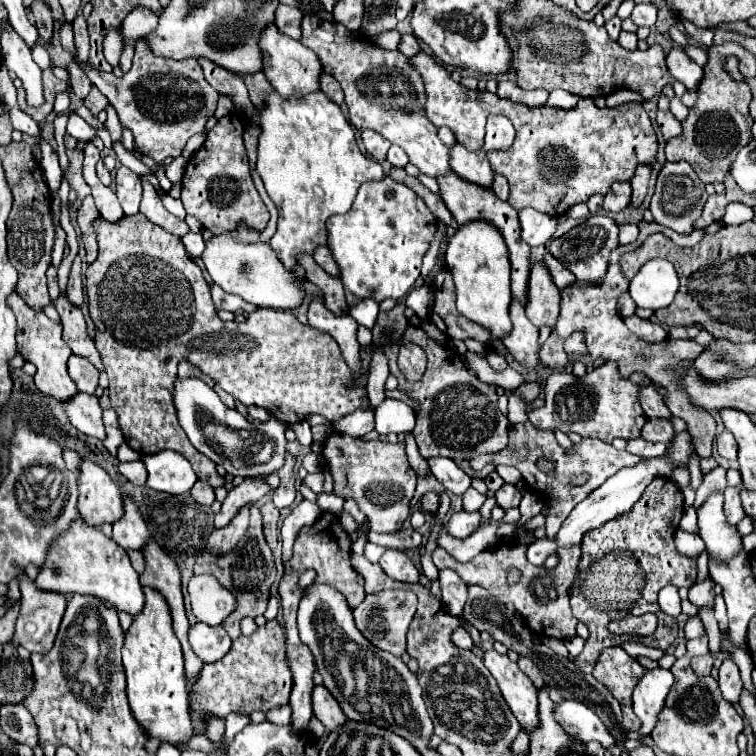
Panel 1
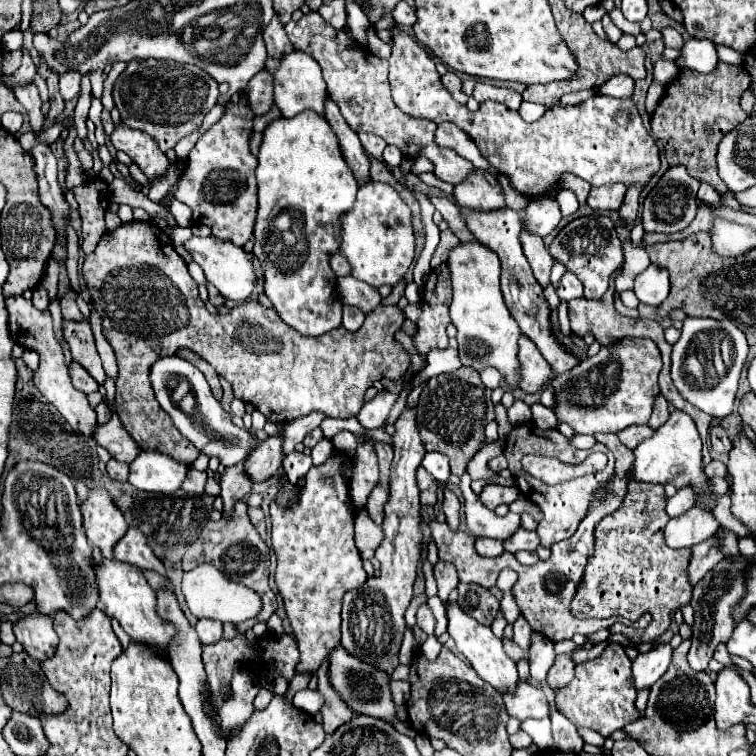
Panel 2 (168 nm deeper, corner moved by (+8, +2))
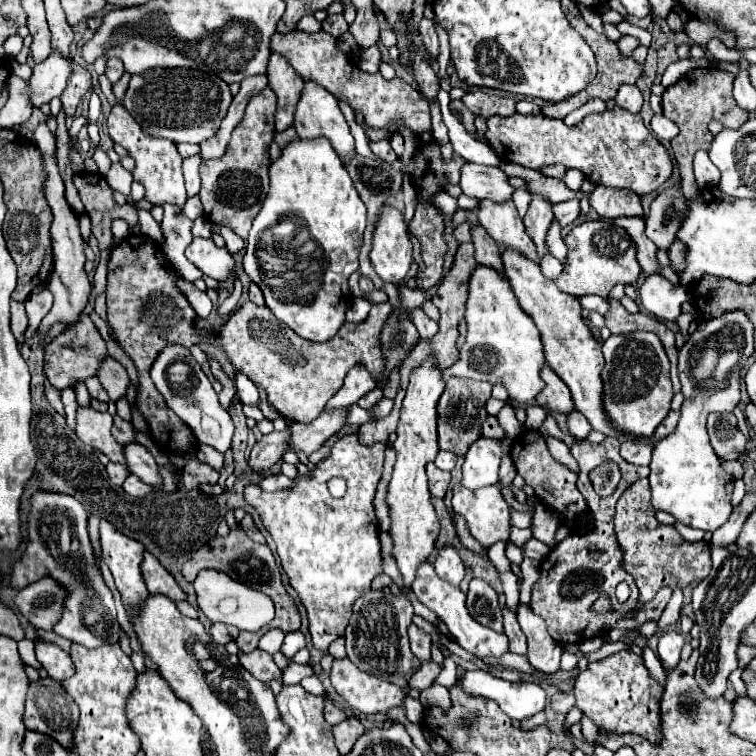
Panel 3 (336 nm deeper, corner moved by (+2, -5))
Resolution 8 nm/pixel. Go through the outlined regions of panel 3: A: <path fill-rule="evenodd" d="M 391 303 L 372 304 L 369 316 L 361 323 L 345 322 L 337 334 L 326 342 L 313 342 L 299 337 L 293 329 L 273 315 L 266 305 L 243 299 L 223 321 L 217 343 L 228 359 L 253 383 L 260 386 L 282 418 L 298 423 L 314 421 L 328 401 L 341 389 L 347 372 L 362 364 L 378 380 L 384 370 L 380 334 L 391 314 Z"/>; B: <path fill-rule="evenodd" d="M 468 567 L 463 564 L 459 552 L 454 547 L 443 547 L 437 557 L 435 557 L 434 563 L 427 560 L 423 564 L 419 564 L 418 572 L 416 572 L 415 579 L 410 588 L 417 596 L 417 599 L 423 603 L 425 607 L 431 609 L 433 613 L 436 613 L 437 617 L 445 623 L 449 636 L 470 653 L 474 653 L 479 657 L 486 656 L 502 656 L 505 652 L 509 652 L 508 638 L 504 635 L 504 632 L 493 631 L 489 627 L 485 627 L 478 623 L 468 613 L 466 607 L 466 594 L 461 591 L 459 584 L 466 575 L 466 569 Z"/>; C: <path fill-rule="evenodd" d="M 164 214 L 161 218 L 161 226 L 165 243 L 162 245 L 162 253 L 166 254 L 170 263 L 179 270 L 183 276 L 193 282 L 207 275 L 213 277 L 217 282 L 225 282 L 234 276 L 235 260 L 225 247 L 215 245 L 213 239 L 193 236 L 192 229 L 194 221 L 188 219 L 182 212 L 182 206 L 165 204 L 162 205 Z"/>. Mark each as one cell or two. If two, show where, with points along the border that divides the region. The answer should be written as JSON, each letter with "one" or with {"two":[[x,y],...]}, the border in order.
{"A":"one","B":{"two":[[433,563],[434,571],[438,576],[458,586]]},"C":{"two":[[193,237],[184,249],[183,254],[203,274]]}}

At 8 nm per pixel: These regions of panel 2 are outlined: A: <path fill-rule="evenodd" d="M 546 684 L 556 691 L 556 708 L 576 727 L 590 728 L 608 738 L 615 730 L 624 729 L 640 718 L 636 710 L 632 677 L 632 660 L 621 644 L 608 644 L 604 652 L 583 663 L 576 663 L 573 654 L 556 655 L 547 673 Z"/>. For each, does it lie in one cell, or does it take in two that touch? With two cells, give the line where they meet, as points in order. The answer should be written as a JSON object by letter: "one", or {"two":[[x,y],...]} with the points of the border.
{"A":{"two":[[578,664],[570,681],[556,691]]}}

